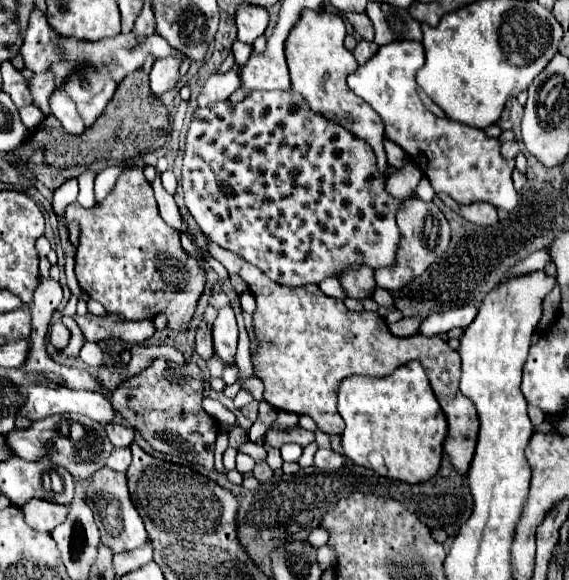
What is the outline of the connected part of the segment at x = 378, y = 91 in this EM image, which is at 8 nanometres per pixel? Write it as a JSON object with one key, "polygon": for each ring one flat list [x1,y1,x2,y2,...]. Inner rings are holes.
{"polygon":[[391,42,381,46,371,60,359,66,347,78,347,84,383,118,385,136,411,154,411,158,431,180,431,186,437,194,445,192,459,204,491,202,497,208,513,212,519,198,511,180,511,174,515,170,515,158,505,160,499,150,501,142,497,138,485,136,483,130,465,126,455,120,437,118,423,106,415,82,415,74,423,64,425,52,421,42]]}

